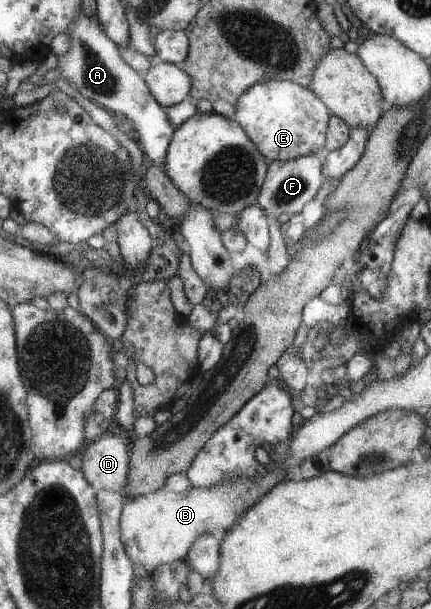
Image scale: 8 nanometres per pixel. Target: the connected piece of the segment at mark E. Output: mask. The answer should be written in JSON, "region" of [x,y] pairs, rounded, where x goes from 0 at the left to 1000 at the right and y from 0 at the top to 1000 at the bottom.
{"region":[[[633,130],[592,136],[550,166],[538,190],[578,220],[624,269],[673,264],[754,243],[768,179],[722,144],[680,133]]]}

